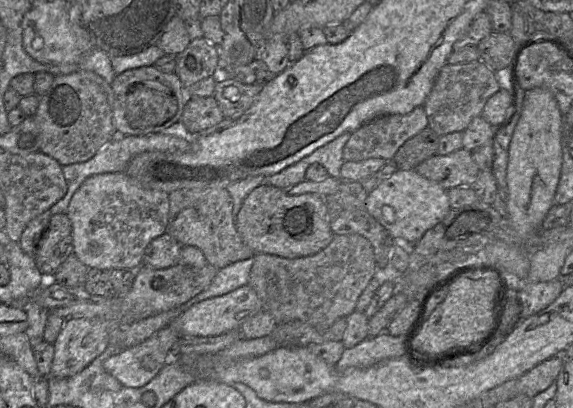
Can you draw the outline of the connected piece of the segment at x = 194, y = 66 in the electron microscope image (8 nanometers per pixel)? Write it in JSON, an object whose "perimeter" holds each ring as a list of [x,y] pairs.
{"perimeter":[[[204,37],[191,40],[186,49],[175,56],[175,60],[174,73],[184,88],[219,74],[219,49]]]}

